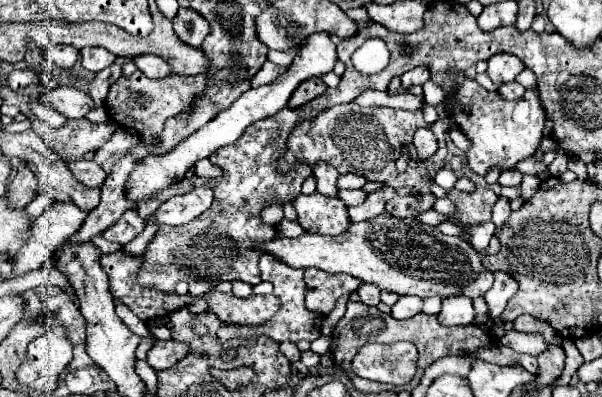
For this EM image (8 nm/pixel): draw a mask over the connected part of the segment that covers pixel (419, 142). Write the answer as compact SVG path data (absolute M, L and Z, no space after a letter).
M420 128L414 134L414 150L418 154L420 162L426 162L430 156L438 152L438 140L428 128Z

